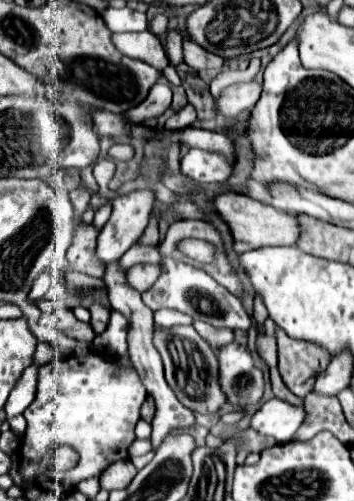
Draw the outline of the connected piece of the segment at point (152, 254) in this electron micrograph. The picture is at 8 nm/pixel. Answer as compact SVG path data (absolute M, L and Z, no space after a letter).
M131 246L119 260L119 268L123 272L129 272L129 268L137 264L157 264L161 268L161 256L157 248L155 246Z

